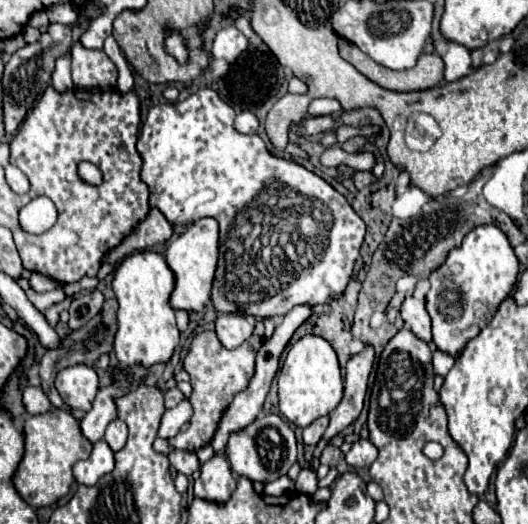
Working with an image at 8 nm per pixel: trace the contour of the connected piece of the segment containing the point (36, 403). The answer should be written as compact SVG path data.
M28 386L24 390L24 406L30 414L44 414L44 412L52 410L52 404L46 398L46 394L42 392L42 388L34 388L34 386Z

